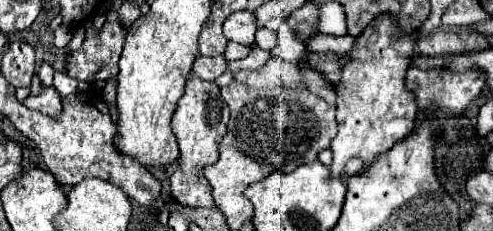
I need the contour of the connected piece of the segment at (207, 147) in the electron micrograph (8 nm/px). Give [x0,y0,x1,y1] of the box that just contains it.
[170,73,230,209]

